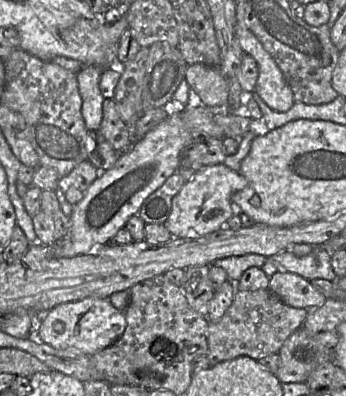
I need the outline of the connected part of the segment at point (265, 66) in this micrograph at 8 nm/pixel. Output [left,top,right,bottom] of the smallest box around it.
[235,20,295,111]

